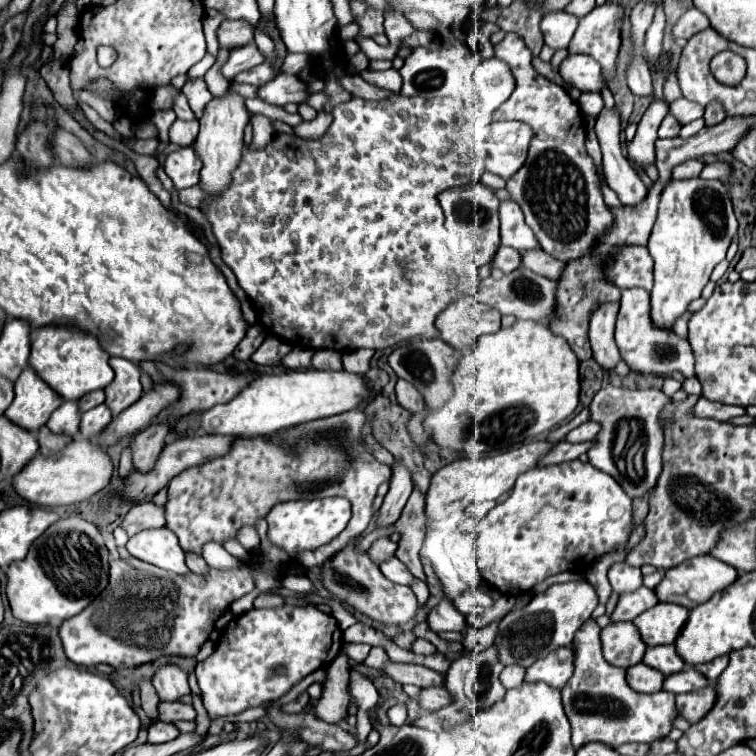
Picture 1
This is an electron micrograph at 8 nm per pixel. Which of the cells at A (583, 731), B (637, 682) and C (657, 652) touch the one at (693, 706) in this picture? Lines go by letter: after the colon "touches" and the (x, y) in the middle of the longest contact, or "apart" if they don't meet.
A: touches (676, 705)
B: apart
C: apart

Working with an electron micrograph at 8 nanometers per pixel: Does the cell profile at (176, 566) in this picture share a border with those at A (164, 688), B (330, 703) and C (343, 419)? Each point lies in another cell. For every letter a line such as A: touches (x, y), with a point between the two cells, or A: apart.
A: apart
B: apart
C: touches (174, 535)

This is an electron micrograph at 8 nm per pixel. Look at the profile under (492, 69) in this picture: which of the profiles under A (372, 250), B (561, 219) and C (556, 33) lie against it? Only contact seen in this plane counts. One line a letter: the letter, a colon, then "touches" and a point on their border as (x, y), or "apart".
A: touches (478, 93)
B: touches (512, 73)
C: apart

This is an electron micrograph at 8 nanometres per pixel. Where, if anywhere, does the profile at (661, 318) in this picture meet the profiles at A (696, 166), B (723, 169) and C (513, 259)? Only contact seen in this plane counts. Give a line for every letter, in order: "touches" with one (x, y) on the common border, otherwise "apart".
A: touches (685, 178)
B: touches (709, 179)
C: apart

